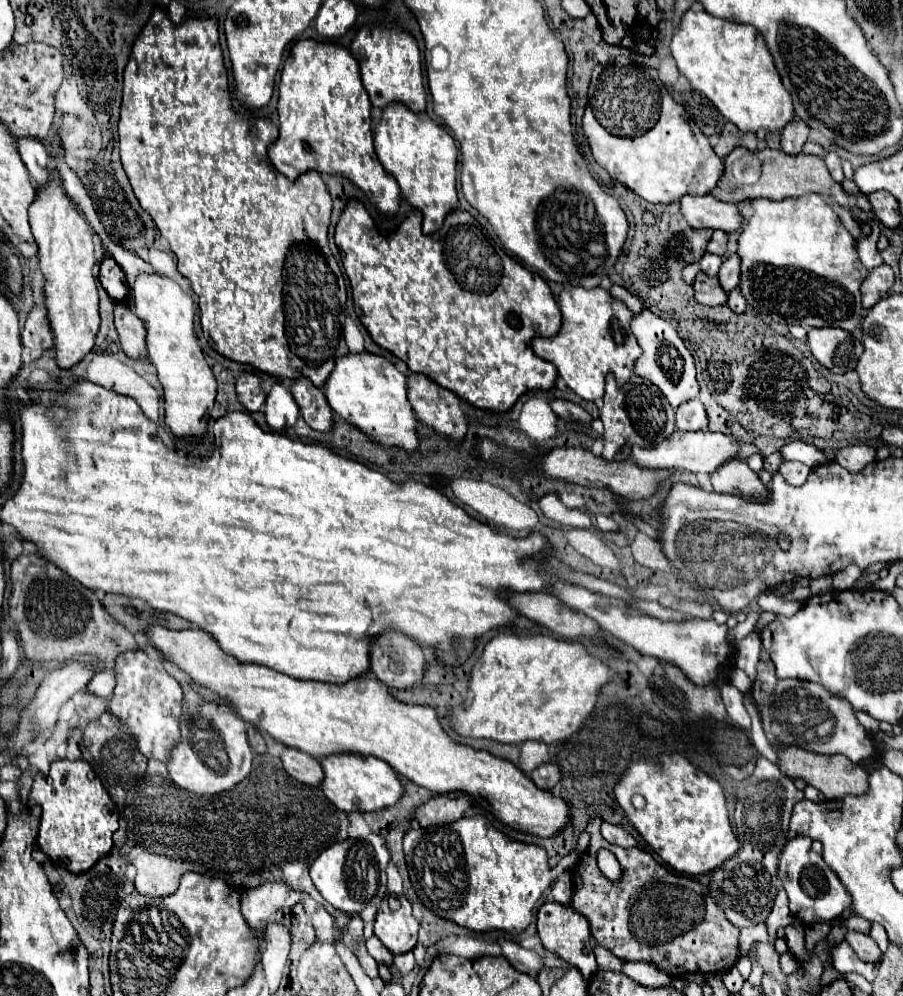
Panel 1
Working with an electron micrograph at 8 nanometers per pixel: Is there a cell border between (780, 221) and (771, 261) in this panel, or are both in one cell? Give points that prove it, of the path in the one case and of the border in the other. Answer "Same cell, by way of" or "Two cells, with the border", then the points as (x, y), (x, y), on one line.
Same cell, by way of (780, 241)

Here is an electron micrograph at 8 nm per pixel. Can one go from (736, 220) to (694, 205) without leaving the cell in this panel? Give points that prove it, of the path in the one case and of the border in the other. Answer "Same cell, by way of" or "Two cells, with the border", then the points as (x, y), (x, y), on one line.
Same cell, by way of (721, 220)

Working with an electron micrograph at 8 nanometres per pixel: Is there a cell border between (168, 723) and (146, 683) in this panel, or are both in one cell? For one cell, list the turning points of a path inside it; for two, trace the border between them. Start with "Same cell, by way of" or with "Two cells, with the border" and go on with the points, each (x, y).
Same cell, by way of (162, 721)

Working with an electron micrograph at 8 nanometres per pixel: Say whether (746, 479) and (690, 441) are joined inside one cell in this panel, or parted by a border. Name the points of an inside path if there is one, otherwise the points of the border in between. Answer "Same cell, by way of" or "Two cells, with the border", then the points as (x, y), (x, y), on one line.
Two cells, with the border (711, 475), (714, 472), (717, 472), (718, 468), (721, 468), (724, 464), (730, 463), (730, 460), (738, 459)

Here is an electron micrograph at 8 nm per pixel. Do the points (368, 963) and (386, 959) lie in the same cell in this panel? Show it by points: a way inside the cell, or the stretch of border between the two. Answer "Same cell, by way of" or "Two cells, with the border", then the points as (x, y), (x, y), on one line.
Two cells, with the border (366, 940), (366, 948), (368, 954), (370, 954), (370, 956), (373, 956), (379, 962), (379, 964)

